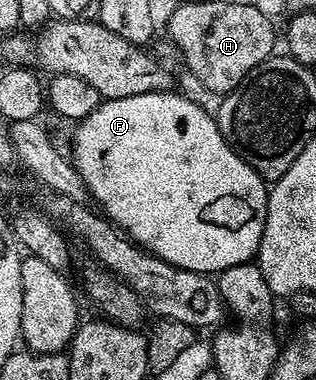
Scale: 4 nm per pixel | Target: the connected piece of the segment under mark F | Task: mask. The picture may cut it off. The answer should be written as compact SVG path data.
M175 90L150 92L149 94L137 94L133 98L103 100L97 110L93 110L85 119L78 121L76 128L79 129L75 132L73 163L75 169L79 171L83 184L87 187L88 197L92 201L96 200L94 203L101 209L102 215L139 247L178 268L204 274L218 274L224 272L229 266L246 264L256 259L261 234L265 230L269 184L268 181L259 177L257 170L253 170L253 166L249 166L249 162L245 162L231 149L229 142L225 142L215 116L212 113L210 116L197 101L190 100L187 96L178 96L177 92Z

